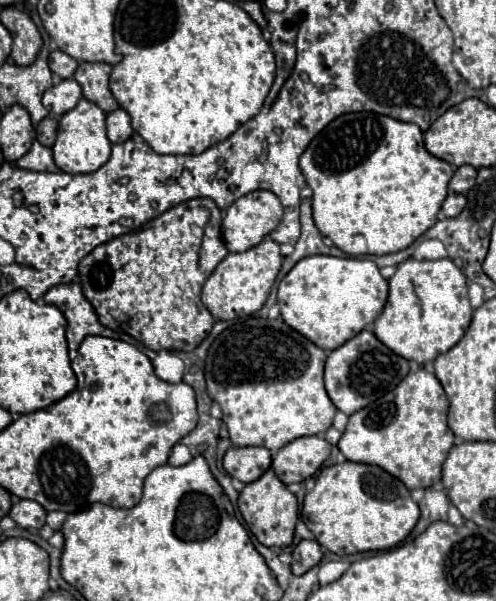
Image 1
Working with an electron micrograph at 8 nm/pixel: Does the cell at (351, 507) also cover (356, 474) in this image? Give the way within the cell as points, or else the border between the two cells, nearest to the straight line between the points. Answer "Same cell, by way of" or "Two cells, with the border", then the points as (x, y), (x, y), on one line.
Same cell, by way of (353, 491)

